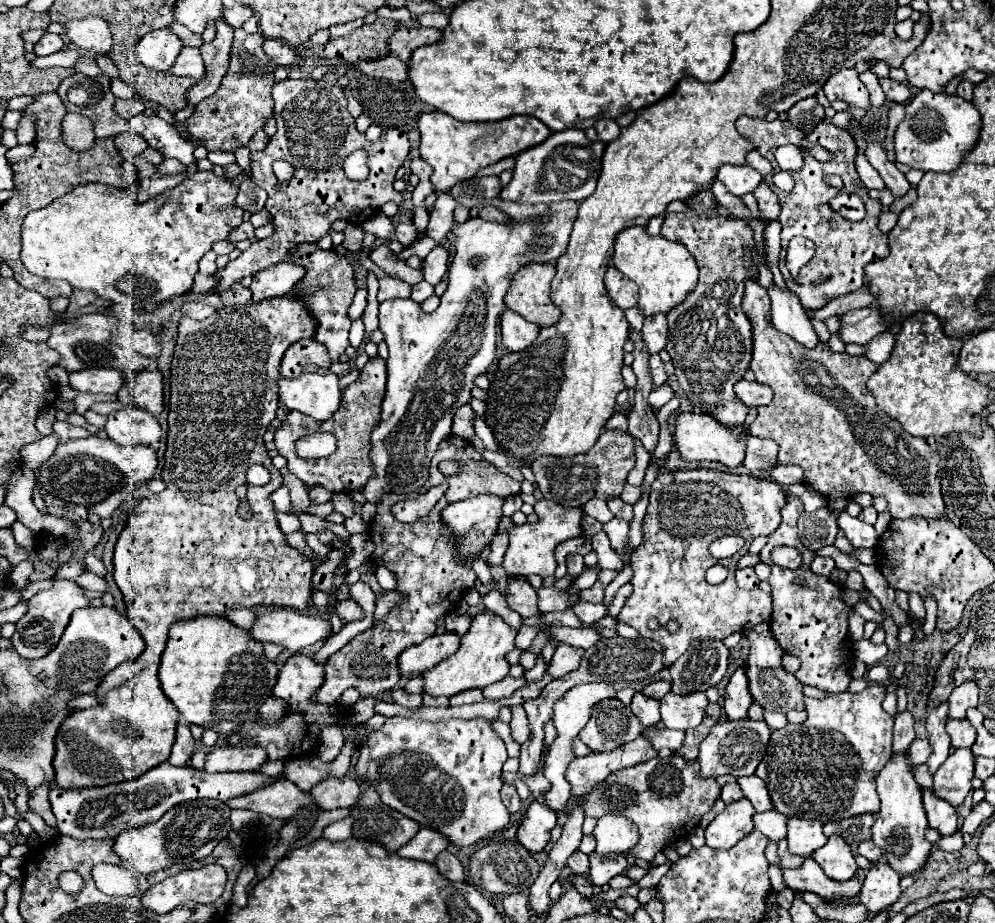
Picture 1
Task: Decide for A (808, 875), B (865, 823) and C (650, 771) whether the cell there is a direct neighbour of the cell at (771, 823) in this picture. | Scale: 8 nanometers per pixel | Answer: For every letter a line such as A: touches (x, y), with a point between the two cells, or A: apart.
A: apart
B: apart
C: apart

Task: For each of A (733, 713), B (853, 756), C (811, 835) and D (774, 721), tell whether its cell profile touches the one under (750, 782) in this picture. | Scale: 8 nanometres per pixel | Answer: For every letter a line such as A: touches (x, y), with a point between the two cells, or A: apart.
A: apart
B: touches (766, 788)
C: apart
D: apart

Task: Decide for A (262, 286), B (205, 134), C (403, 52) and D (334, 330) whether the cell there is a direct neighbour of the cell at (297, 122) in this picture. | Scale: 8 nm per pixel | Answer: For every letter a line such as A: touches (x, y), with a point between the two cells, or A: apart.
A: touches (268, 267)
B: touches (272, 99)
C: apart
D: touches (296, 245)

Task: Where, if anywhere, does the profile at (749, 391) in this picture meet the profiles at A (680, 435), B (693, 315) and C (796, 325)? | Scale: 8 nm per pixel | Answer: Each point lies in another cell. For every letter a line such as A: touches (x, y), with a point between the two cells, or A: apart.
A: apart
B: touches (737, 396)
C: apart

